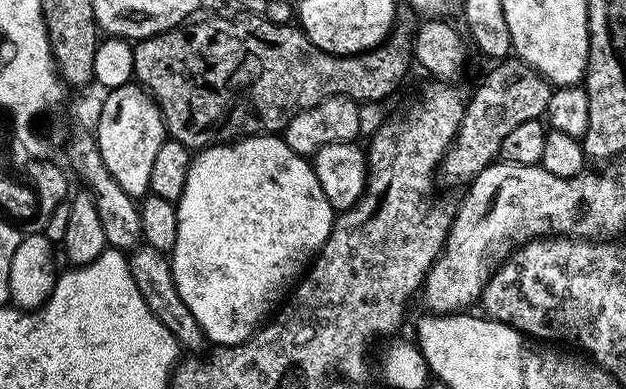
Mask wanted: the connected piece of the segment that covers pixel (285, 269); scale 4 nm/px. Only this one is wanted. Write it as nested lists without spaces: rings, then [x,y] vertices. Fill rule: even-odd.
[[[272,133],[249,135],[243,139],[225,141],[219,145],[203,148],[193,158],[190,173],[186,173],[186,189],[182,189],[182,197],[176,204],[176,212],[178,213],[178,241],[170,247],[174,281],[178,285],[178,293],[182,301],[186,301],[186,309],[190,309],[190,313],[194,313],[194,321],[202,325],[205,340],[209,344],[221,347],[246,341],[285,302],[286,296],[307,272],[310,264],[319,255],[322,245],[330,237],[334,218],[330,201],[326,201],[326,193],[322,193],[322,185],[318,185],[318,177],[314,173],[311,162],[305,156],[294,153],[294,149],[284,144],[283,138]]]

